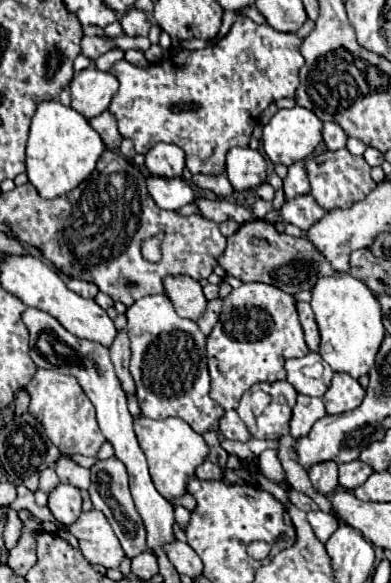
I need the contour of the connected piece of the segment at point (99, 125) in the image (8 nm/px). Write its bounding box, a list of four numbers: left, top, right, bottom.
[89,111,123,151]

